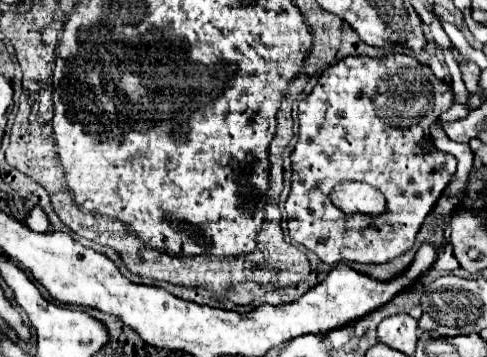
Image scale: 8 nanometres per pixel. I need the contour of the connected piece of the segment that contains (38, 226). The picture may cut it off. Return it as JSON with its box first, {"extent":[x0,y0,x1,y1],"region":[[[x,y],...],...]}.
{"extent":[23,206,51,232],"region":[[[35,206],[33,210],[29,210],[29,214],[27,214],[27,218],[25,218],[23,222],[25,222],[25,226],[31,228],[33,232],[47,232],[49,226],[51,226],[47,214],[45,214],[43,208],[39,208],[39,206]]]}

